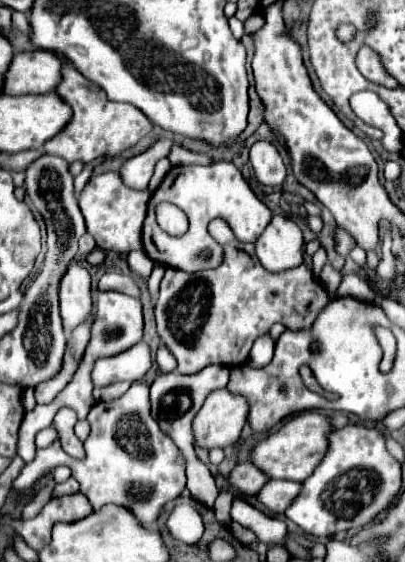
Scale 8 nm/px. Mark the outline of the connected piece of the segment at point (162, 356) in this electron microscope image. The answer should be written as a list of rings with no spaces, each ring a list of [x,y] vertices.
[[[159,345],[155,361],[157,361],[157,365],[159,365],[159,369],[161,369],[163,373],[169,373],[169,371],[173,371],[173,369],[177,367],[177,361],[175,361],[173,353],[171,353],[165,345]]]

